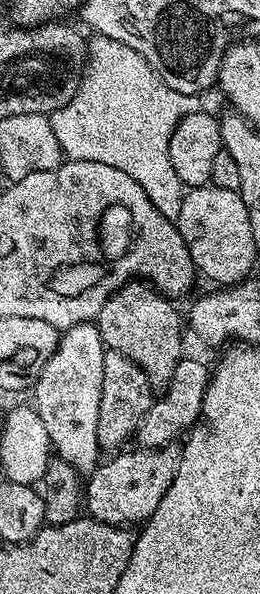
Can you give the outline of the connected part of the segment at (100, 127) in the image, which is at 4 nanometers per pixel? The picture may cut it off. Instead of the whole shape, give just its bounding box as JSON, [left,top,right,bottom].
[49,35,202,221]

